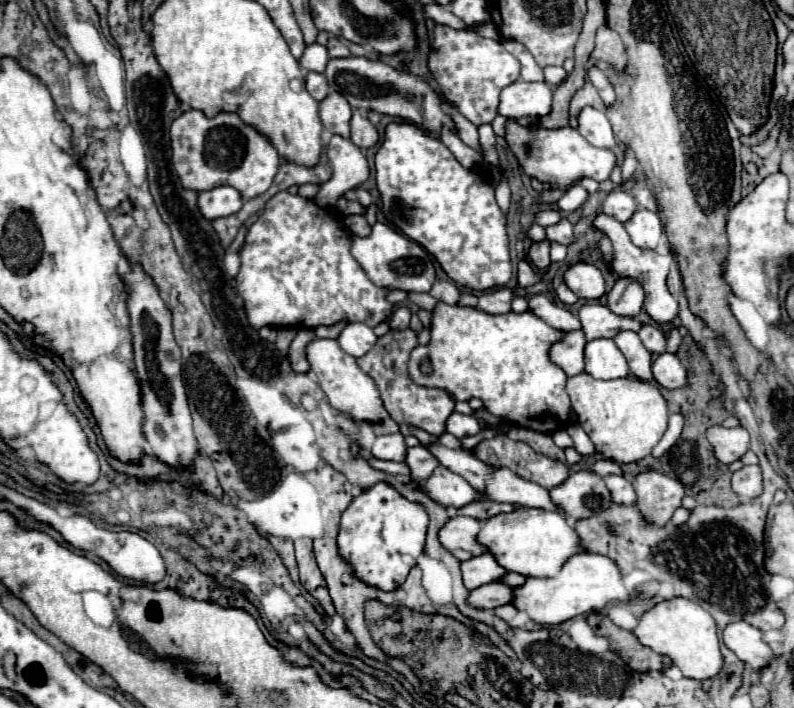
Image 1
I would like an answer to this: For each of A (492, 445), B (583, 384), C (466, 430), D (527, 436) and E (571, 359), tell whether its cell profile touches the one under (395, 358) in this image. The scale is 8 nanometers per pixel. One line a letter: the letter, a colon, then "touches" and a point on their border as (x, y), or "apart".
A: apart
B: apart
C: touches (447, 420)
D: apart
E: apart

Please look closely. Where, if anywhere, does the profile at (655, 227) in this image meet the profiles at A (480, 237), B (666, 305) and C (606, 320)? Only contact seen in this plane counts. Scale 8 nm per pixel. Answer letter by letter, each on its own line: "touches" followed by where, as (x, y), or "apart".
A: apart
B: touches (633, 242)
C: apart

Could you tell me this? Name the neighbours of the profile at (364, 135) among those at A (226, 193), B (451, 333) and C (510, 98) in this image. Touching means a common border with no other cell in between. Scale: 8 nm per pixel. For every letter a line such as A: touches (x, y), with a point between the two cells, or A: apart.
A: apart
B: apart
C: apart

